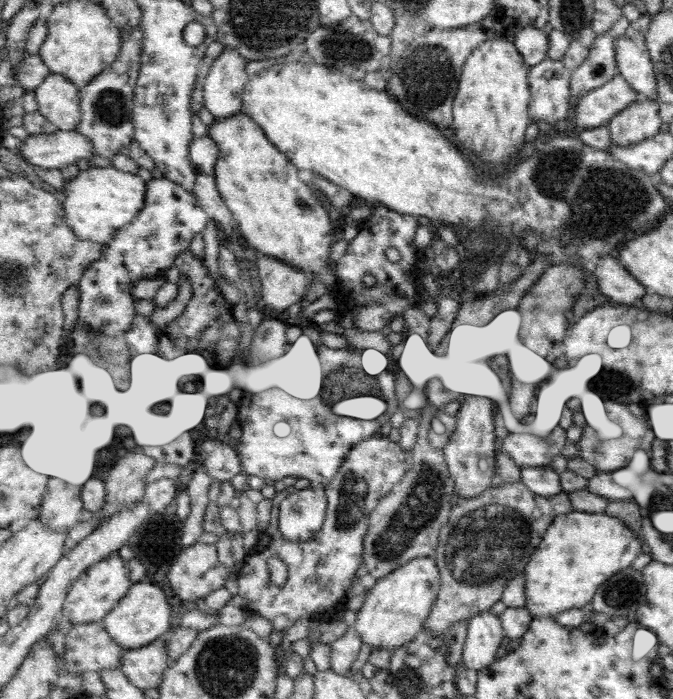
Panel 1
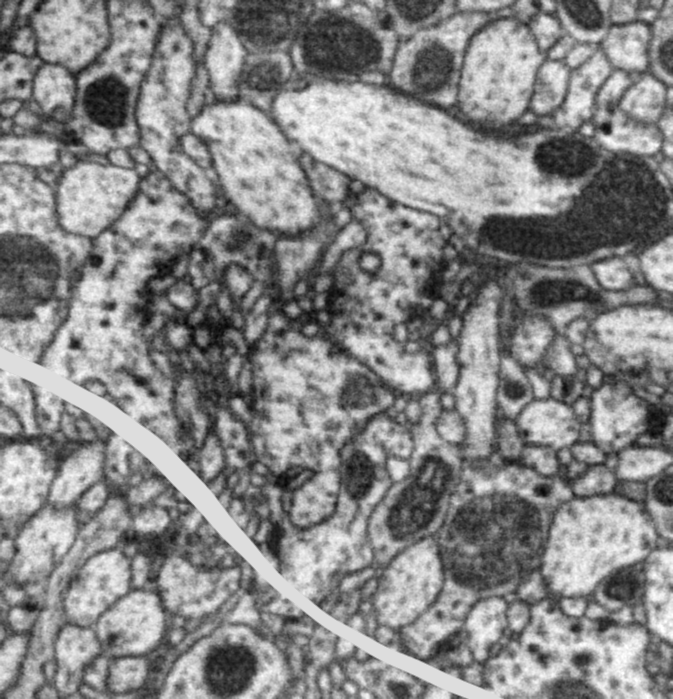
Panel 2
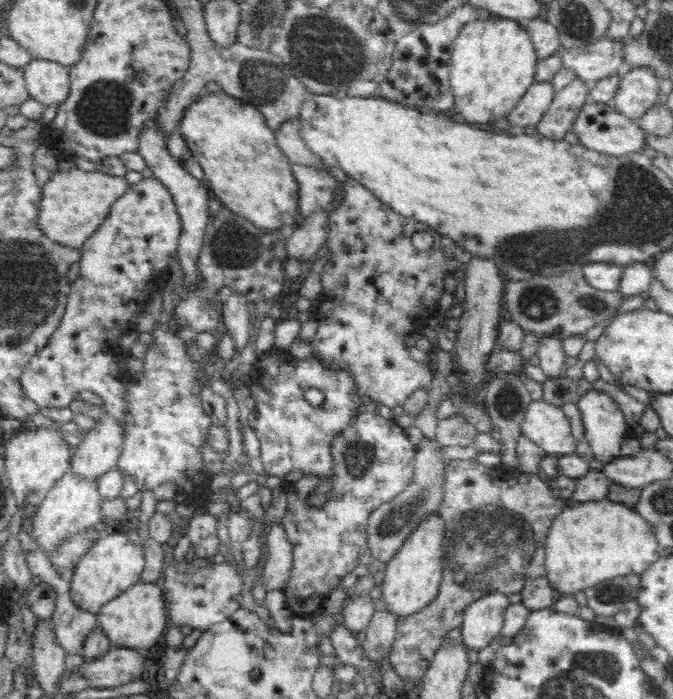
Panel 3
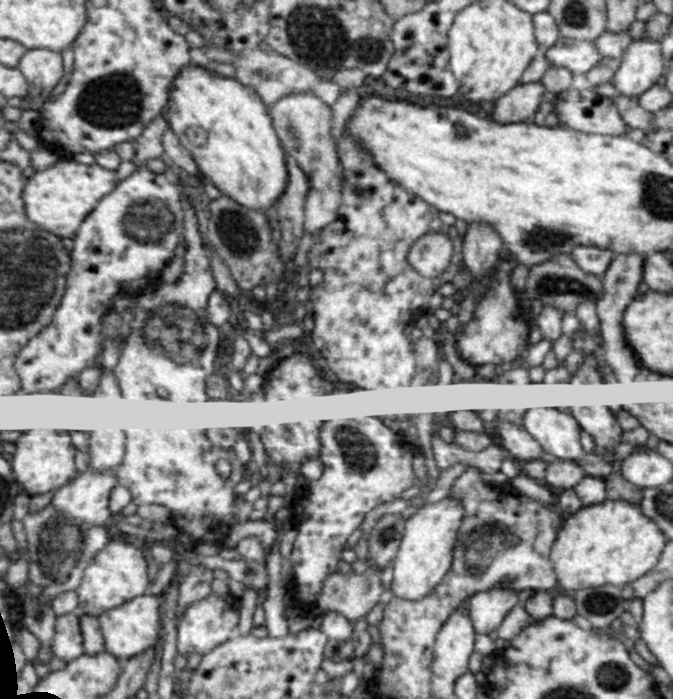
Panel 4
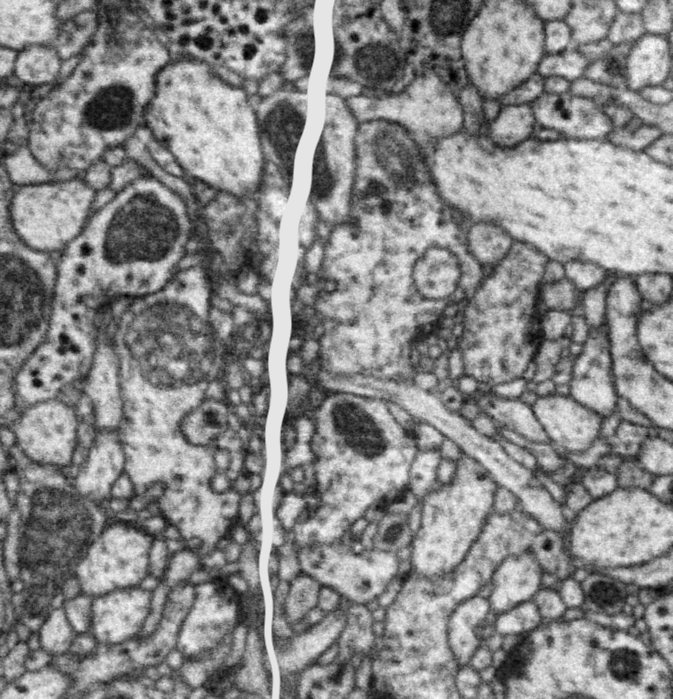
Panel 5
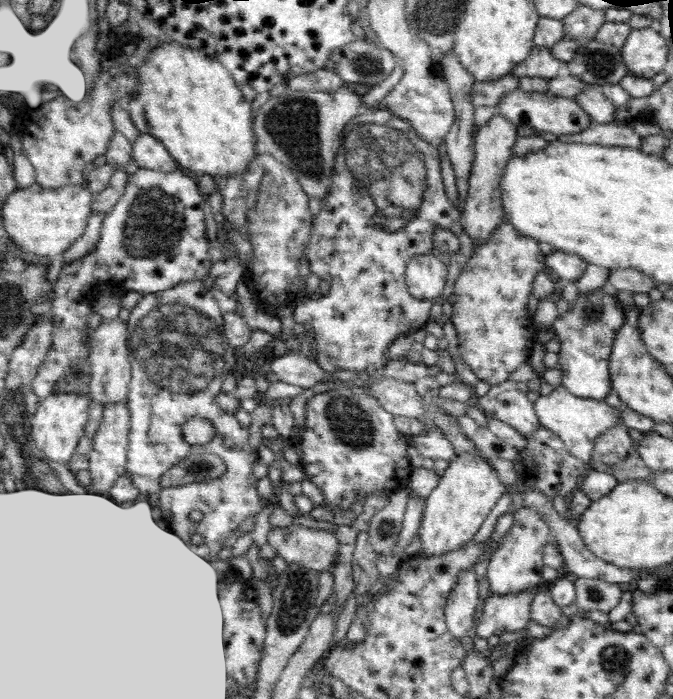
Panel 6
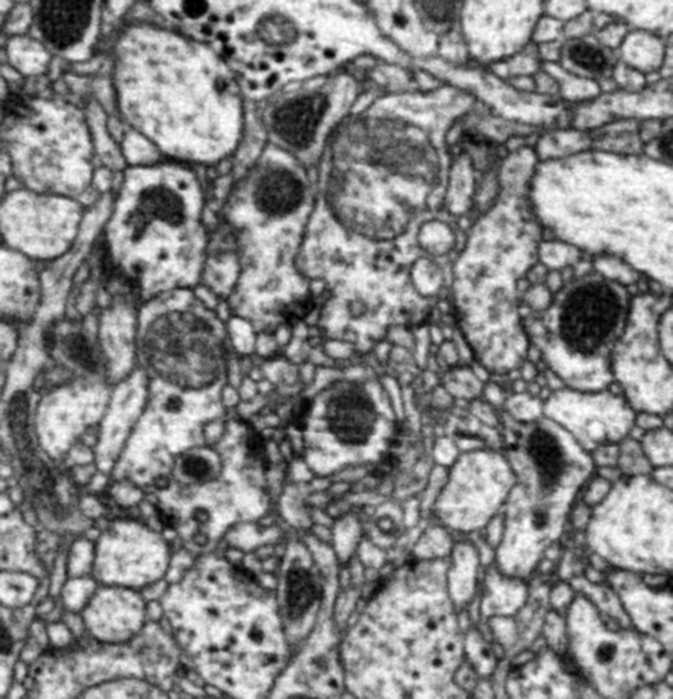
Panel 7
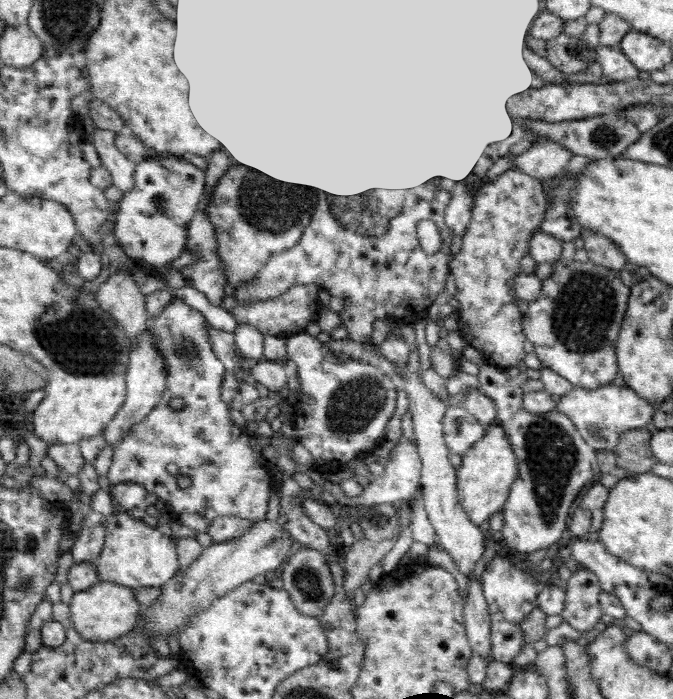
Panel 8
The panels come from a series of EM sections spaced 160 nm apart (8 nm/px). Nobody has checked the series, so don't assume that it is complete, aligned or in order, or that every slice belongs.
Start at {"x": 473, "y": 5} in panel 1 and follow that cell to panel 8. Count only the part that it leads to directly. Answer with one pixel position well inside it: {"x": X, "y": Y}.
{"x": 568, "y": 1}

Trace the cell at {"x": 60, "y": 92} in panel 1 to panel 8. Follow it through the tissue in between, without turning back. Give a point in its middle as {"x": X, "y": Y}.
{"x": 20, "y": 47}

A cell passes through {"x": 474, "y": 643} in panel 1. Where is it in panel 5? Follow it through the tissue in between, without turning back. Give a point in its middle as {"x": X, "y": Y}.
{"x": 520, "y": 578}

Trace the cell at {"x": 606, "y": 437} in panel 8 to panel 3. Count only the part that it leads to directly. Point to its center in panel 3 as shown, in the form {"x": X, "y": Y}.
{"x": 546, "y": 424}

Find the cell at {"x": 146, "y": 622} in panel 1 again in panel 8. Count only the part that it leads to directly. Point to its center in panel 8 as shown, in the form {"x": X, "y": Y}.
{"x": 107, "y": 611}

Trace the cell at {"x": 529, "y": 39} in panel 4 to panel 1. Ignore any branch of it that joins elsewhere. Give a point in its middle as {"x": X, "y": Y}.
{"x": 492, "y": 112}

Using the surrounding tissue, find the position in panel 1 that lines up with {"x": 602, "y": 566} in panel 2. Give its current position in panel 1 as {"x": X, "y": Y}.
{"x": 597, "y": 574}

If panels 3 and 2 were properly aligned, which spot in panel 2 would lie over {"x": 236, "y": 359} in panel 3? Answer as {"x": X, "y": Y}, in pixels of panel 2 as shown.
{"x": 243, "y": 348}

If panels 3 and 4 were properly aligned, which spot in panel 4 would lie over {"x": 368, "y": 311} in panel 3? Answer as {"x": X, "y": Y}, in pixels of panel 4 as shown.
{"x": 368, "y": 299}

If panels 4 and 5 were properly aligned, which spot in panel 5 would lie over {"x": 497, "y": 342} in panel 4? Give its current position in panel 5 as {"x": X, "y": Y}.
{"x": 503, "y": 357}

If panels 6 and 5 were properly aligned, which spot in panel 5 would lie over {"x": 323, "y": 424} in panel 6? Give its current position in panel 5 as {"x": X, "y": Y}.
{"x": 330, "y": 424}

